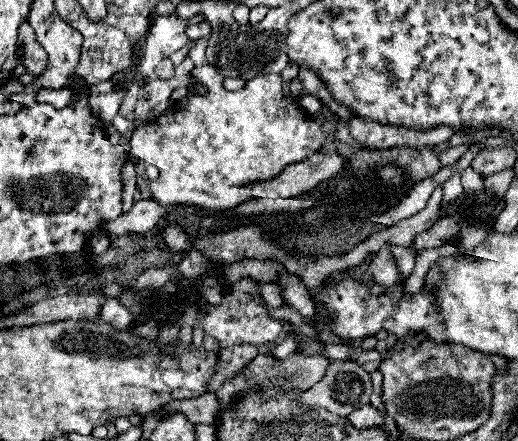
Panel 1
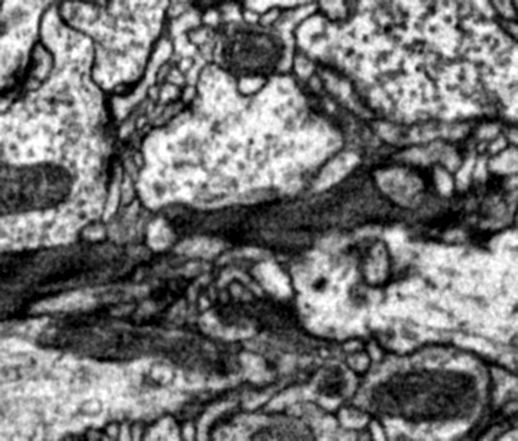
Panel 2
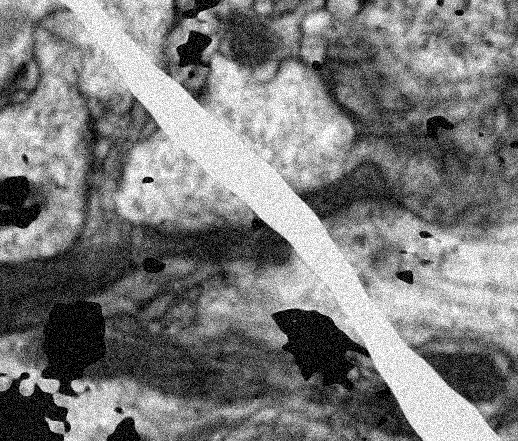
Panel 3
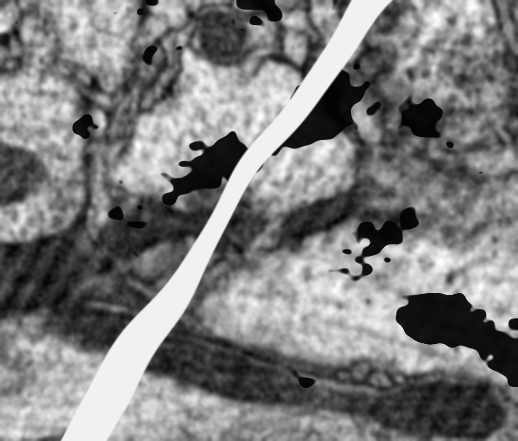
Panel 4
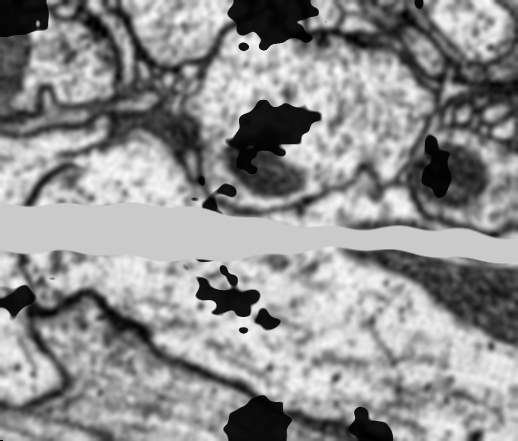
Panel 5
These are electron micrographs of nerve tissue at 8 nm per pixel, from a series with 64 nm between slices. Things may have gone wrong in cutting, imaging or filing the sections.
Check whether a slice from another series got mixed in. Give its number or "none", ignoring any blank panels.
none

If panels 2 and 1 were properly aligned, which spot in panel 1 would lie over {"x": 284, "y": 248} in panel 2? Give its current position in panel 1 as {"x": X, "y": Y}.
{"x": 295, "y": 252}

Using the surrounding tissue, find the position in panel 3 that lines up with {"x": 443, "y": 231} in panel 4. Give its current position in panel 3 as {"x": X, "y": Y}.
{"x": 435, "y": 209}

